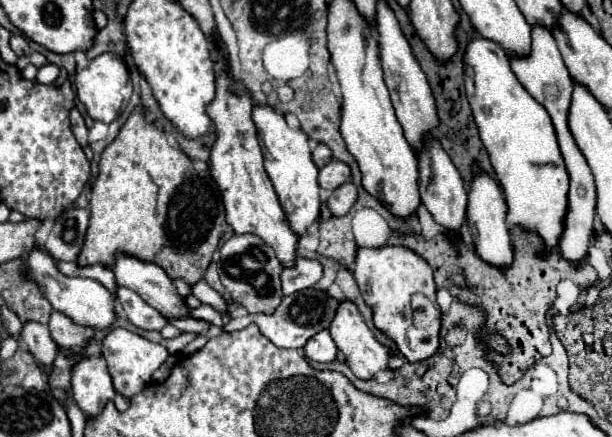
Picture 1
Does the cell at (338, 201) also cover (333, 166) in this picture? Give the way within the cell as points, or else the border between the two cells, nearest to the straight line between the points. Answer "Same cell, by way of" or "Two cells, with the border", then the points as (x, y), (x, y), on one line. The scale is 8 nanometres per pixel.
Two cells, with the border (328, 193), (331, 193), (334, 189), (341, 187), (342, 185), (344, 185), (344, 183), (348, 183), (348, 181), (351, 180)

